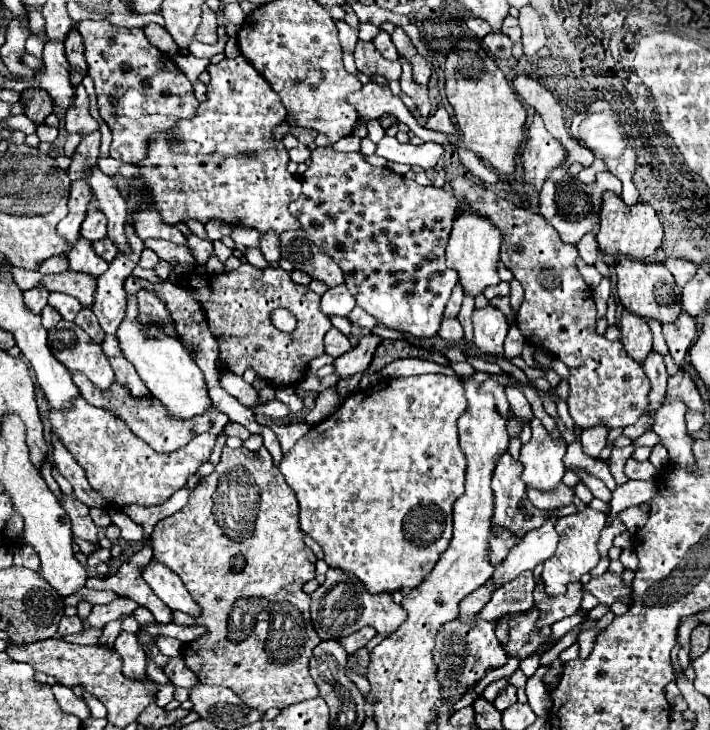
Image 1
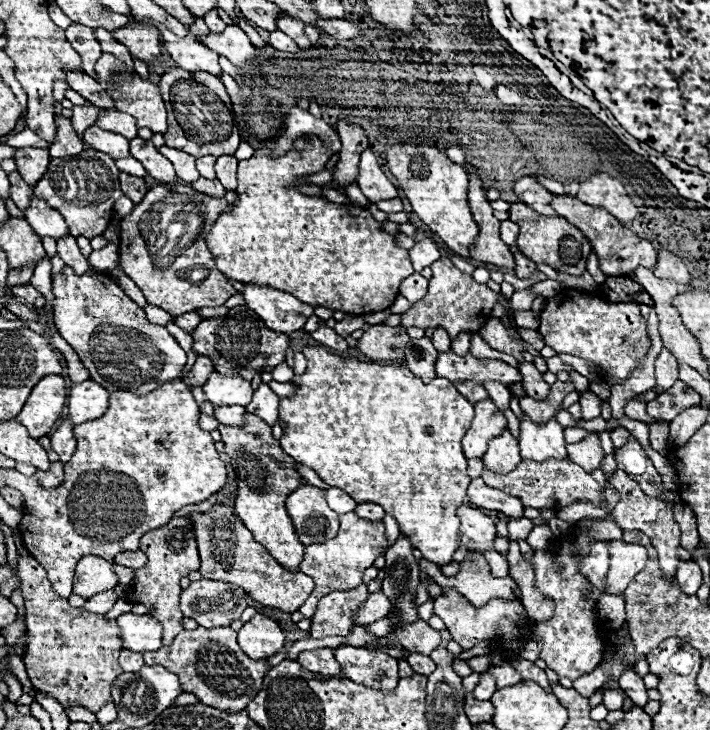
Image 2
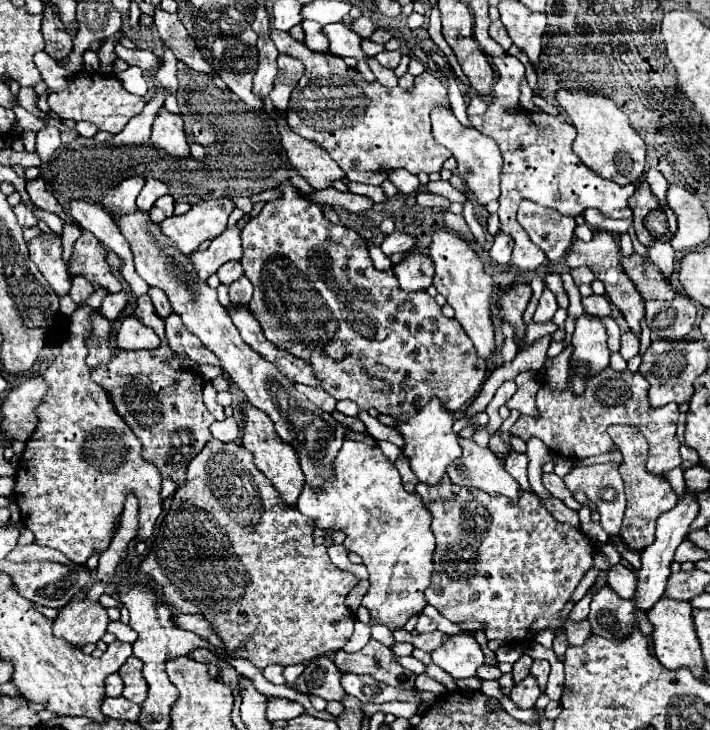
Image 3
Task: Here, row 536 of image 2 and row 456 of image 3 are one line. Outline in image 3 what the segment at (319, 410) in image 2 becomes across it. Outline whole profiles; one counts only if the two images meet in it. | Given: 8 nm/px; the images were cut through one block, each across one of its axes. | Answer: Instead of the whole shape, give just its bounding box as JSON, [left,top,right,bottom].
[398,398,462,484]

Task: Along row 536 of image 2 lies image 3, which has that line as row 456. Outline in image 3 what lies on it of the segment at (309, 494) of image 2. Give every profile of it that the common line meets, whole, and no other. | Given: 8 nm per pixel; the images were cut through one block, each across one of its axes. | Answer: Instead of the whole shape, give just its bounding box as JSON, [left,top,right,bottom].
[112,210,348,488]

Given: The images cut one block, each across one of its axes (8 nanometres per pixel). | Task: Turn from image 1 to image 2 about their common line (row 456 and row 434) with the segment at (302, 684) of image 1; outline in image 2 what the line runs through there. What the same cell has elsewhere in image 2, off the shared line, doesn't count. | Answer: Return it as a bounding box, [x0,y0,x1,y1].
[218,414,304,570]

